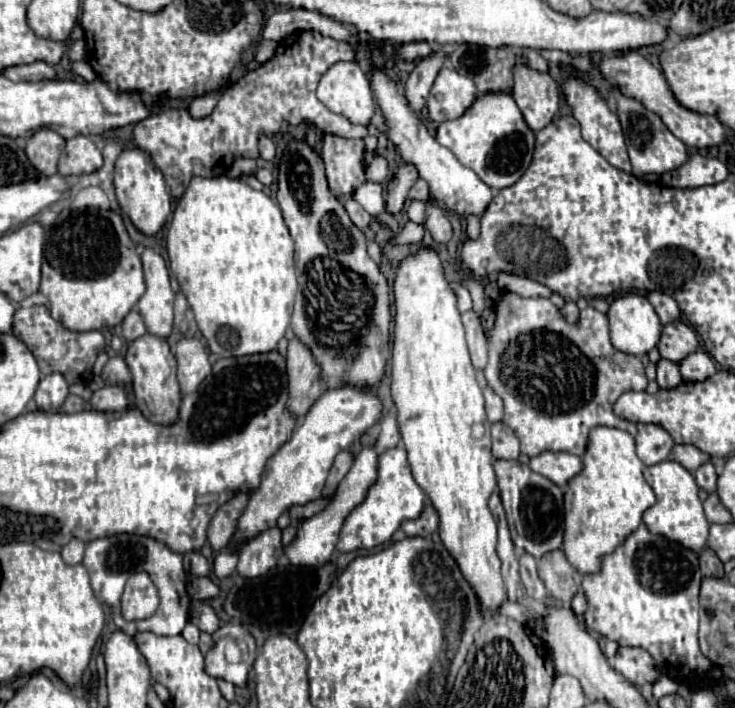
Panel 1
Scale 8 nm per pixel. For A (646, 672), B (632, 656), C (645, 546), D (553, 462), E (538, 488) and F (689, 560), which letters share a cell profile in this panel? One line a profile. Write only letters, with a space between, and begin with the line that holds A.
A B
C F
D
E

